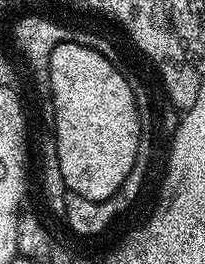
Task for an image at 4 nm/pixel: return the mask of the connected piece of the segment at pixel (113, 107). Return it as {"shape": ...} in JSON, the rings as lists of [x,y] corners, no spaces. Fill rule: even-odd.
{"shape":[[[64,43],[51,53],[49,62],[48,94],[53,94],[53,131],[57,144],[59,169],[68,190],[82,194],[91,201],[103,201],[111,197],[124,178],[131,173],[135,163],[139,141],[142,137],[140,115],[136,99],[131,93],[131,82],[121,71],[113,68],[114,60],[101,54],[96,46],[84,47],[78,43]]]}

